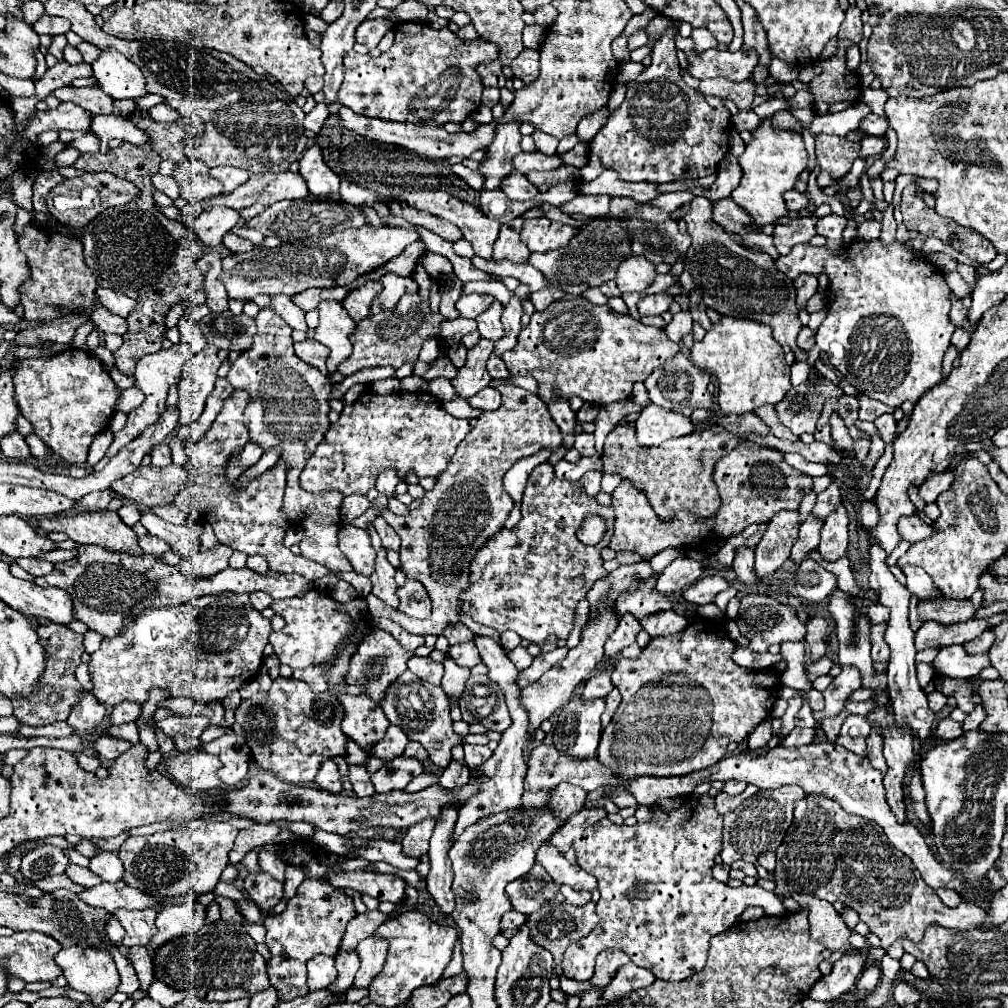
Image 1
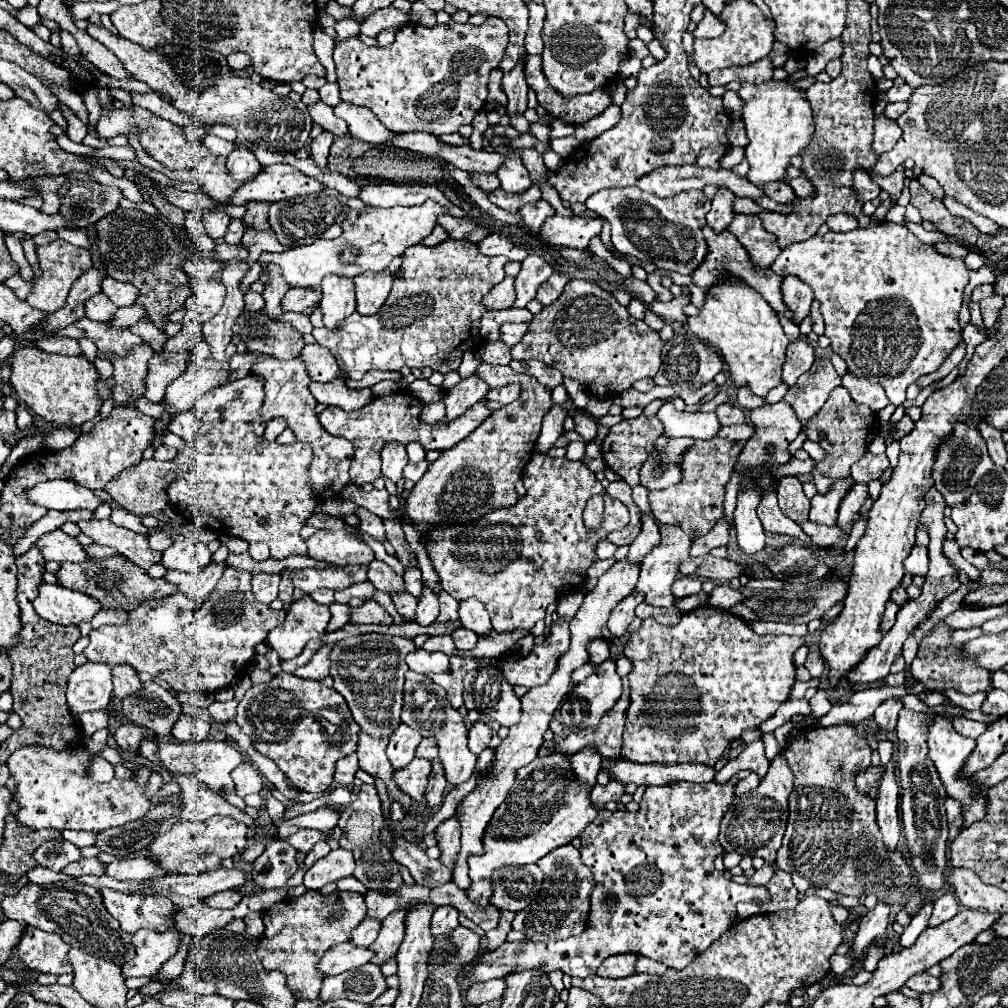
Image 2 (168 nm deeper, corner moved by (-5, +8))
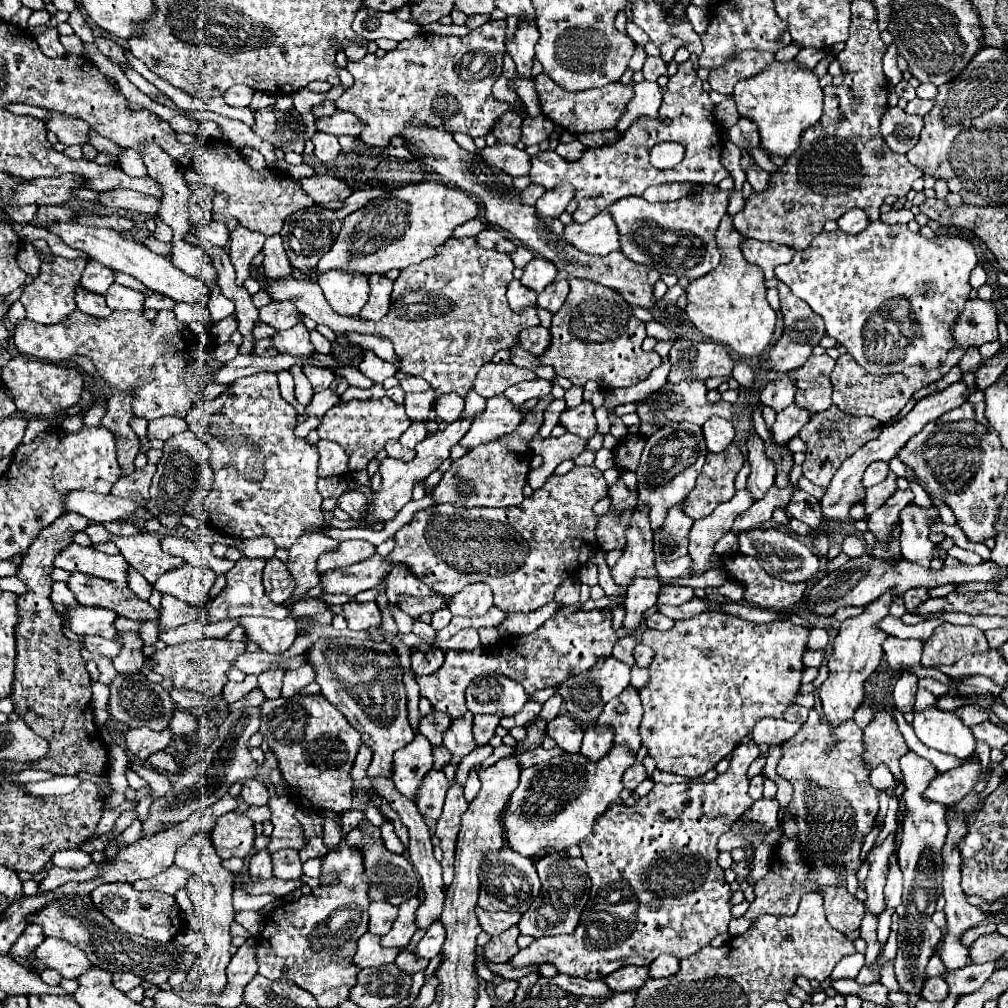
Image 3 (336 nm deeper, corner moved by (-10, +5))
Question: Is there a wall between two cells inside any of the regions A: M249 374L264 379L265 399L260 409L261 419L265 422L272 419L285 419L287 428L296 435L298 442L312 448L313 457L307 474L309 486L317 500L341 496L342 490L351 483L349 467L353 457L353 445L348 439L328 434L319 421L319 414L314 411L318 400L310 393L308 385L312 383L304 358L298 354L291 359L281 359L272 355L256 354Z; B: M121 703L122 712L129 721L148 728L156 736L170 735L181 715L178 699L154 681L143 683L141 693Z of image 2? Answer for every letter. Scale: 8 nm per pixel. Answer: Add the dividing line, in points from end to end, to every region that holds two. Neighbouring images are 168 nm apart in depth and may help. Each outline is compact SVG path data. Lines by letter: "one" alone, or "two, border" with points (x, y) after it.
A: one
B: one

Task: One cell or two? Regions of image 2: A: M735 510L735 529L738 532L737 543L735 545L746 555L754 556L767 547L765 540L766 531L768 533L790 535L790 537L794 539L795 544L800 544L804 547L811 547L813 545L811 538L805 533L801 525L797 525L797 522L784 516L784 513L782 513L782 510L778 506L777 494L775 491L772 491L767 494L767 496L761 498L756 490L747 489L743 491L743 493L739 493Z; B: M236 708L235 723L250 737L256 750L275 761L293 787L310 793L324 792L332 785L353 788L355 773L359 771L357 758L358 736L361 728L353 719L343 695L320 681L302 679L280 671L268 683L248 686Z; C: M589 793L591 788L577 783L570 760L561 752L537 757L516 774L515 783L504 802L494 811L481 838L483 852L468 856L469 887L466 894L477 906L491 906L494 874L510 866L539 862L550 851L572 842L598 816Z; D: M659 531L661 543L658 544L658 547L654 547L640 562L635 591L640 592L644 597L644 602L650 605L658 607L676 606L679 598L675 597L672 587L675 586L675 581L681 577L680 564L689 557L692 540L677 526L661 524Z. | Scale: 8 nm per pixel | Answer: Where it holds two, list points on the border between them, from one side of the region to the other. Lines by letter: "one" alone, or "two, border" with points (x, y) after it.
A: two, border (761, 498), (756, 508), (756, 515), (764, 532)
B: two, border (354, 753), (345, 754), (334, 763), (333, 784)
C: one
D: one

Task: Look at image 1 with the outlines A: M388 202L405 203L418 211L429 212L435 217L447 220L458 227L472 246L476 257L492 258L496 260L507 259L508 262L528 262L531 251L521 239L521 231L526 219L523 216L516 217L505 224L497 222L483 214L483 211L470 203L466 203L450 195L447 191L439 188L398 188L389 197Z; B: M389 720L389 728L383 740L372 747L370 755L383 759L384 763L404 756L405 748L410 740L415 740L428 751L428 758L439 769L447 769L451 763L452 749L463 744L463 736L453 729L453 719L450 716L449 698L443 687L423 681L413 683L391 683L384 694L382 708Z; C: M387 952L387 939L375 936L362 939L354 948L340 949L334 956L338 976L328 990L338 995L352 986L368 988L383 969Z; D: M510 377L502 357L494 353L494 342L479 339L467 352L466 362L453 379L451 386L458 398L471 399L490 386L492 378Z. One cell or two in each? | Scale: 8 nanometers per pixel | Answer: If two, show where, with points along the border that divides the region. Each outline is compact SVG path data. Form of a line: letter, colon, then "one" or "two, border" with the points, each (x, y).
A: two, border (501, 224), (491, 250), (492, 257)
B: two, border (390, 725), (395, 724), (409, 740)
C: two, border (355, 947), (359, 957), (359, 965), (354, 974), (354, 985)
D: two, border (493, 351), (485, 363), (486, 371), (492, 377)

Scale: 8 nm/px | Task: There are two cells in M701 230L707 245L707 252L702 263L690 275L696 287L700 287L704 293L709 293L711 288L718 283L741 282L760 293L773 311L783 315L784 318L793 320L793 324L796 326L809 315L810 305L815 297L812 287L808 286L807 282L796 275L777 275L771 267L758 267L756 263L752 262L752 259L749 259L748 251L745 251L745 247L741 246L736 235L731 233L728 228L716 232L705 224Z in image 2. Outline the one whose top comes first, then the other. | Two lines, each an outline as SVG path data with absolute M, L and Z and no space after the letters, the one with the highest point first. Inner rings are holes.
M705 224L701 230L707 245L707 252L702 263L690 275L696 287L700 287L704 293L709 293L711 288L715 287L718 283L745 283L745 286L750 286L753 290L760 293L763 299L768 302L768 305L772 307L773 311L776 311L779 315L783 315L784 318L794 320L795 315L788 308L788 304L784 303L782 296L781 285L784 276L774 273L771 267L762 268L753 263L752 259L749 259L748 251L745 251L745 247L741 246L736 235L731 233L728 228L724 229L724 231L716 232L708 224Z
M787 275L784 276L781 289L784 303L788 304L795 315L793 324L798 326L810 313L810 305L815 299L812 287L796 275Z

